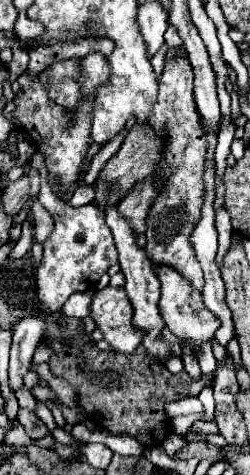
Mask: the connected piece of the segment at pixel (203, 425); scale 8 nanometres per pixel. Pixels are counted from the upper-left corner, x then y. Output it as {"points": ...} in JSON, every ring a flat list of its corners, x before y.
{"points":[[205,420,196,421,191,426,191,431,196,432,196,436,192,440,193,442,204,441,203,435,219,433,218,426,214,420,213,421,205,421]]}

